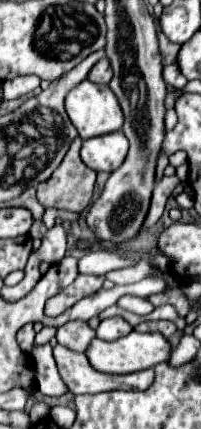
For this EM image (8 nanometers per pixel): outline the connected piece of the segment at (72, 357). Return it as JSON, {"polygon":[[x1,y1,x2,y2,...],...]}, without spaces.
{"polygon":[[61,344,53,348,59,374,73,394,97,394,109,390,145,390,153,384,153,368,137,374,101,374,93,370,83,352,69,350]]}

